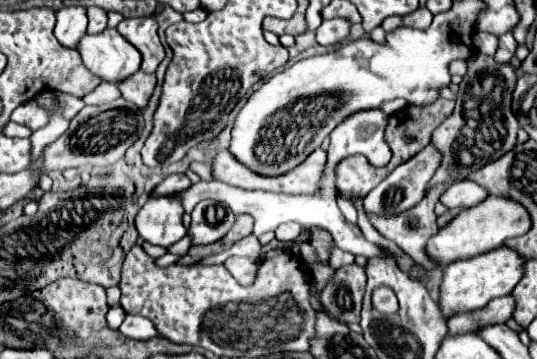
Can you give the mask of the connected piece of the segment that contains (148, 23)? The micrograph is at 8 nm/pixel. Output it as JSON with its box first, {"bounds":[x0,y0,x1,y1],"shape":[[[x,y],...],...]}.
{"bounds":[117,17,165,73],"shape":[[[135,17],[135,19],[123,19],[117,25],[117,31],[141,53],[141,71],[143,73],[155,73],[157,65],[165,57],[163,45],[157,37],[157,23],[151,17]]]}

